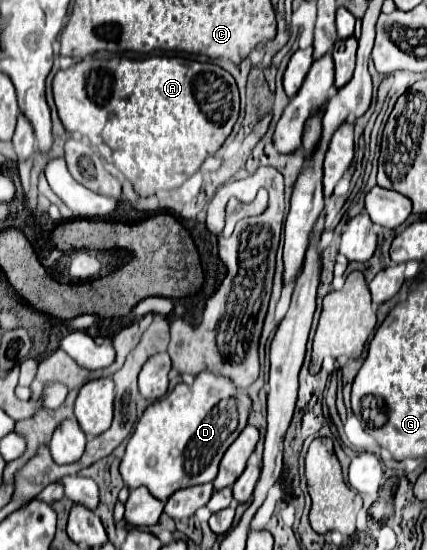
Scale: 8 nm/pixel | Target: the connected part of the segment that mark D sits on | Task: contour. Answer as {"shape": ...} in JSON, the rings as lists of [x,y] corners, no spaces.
{"shape":[[[200,372],[188,386],[180,382],[162,400],[150,404],[128,440],[120,474],[128,488],[146,486],[166,503],[176,490],[212,482],[228,446],[238,438],[236,390],[228,378]]]}

